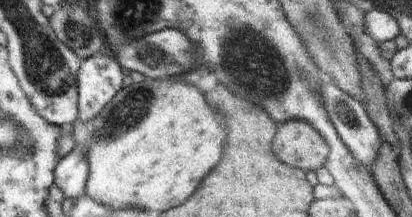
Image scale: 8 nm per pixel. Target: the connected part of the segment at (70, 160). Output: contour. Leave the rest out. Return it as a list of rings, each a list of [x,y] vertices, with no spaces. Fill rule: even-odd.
[[[75,145],[74,149],[56,164],[53,183],[62,190],[65,197],[75,200],[86,195],[88,174],[89,167],[85,153]]]

